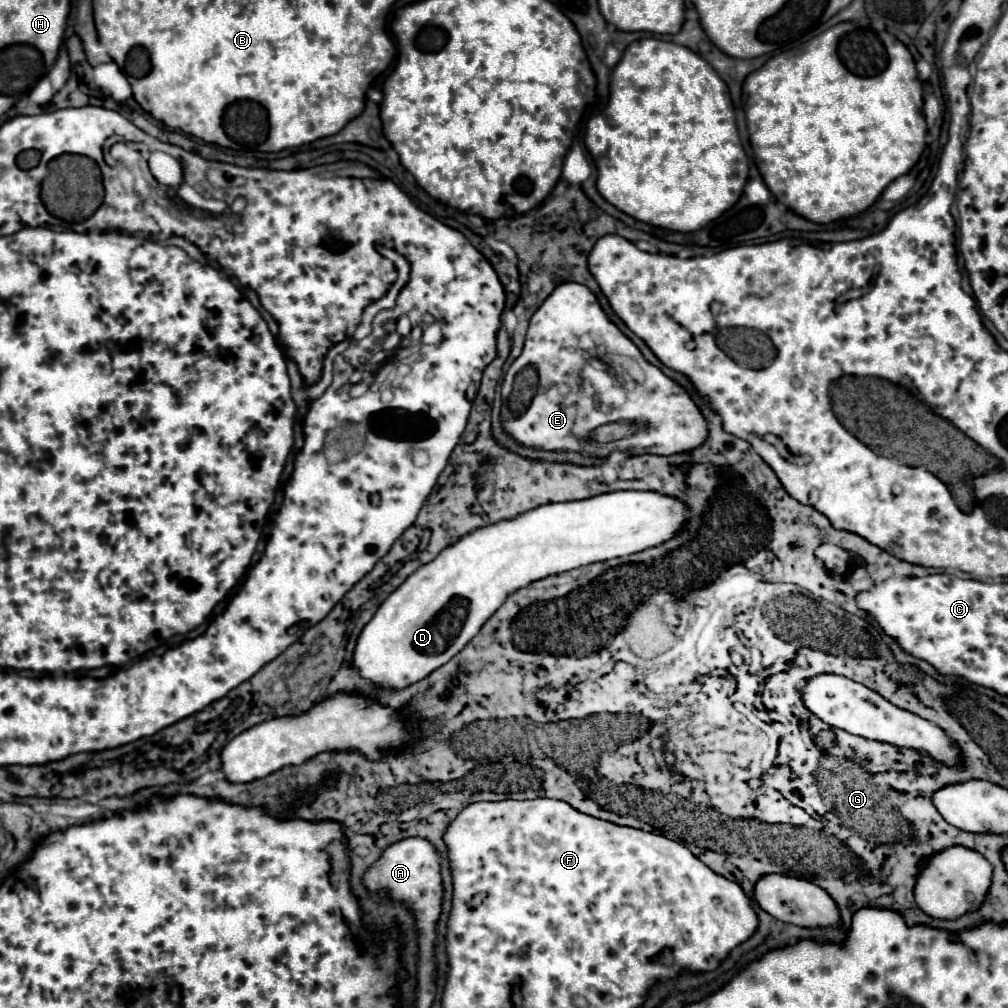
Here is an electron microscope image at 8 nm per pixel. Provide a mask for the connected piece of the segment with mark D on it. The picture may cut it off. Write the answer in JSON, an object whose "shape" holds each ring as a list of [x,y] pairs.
{"shape":[[[608,492],[586,500],[544,504],[508,520],[476,528],[456,544],[444,548],[438,558],[410,574],[376,610],[356,640],[352,668],[366,680],[388,690],[408,688],[436,668],[452,660],[484,626],[484,622],[506,602],[506,598],[528,584],[552,574],[562,574],[594,562],[628,556],[662,544],[684,526],[684,504],[660,492]]]}

